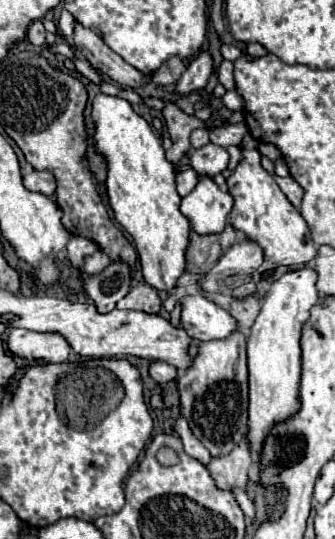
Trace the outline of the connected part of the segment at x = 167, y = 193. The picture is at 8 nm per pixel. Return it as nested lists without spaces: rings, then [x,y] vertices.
[[[99,94],[93,100],[95,148],[109,162],[107,194],[117,222],[131,234],[143,278],[149,286],[171,292],[185,274],[185,246],[189,246],[189,220],[179,212],[181,196],[175,184],[175,166],[167,160],[161,138],[133,112],[123,98]]]

